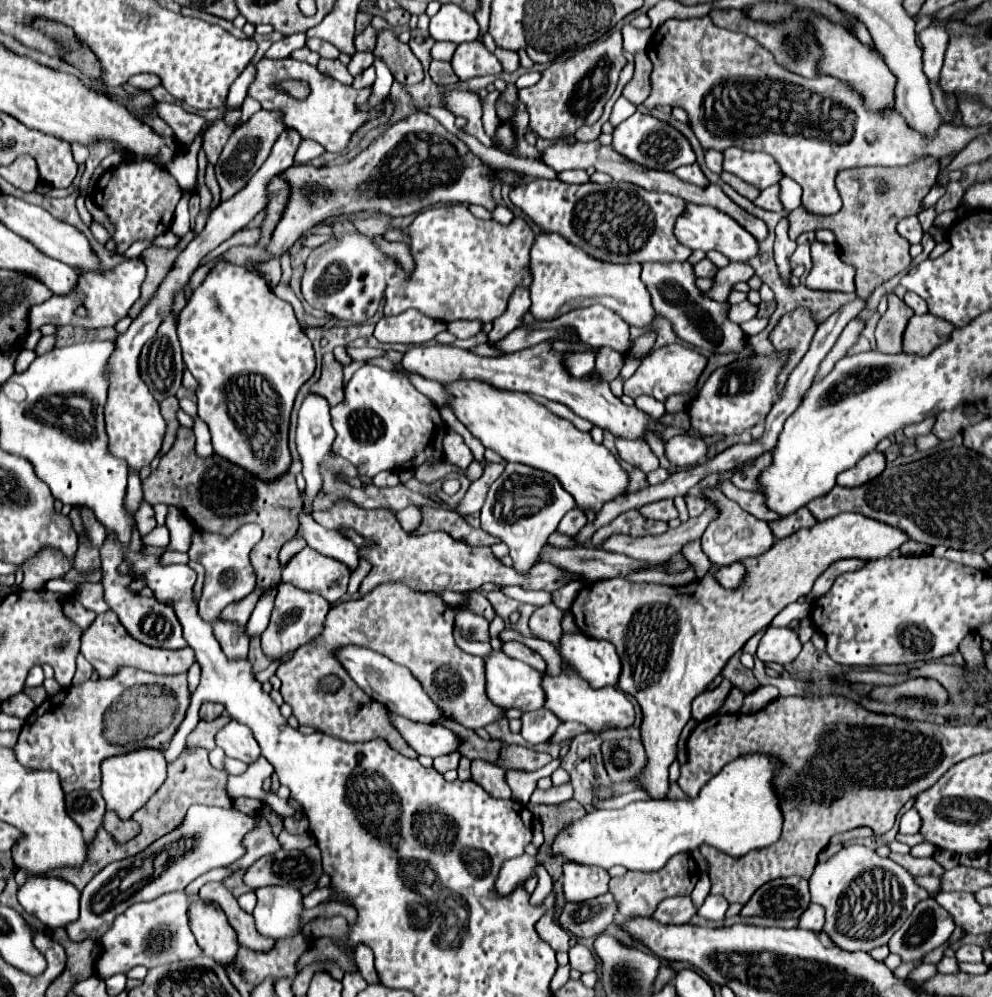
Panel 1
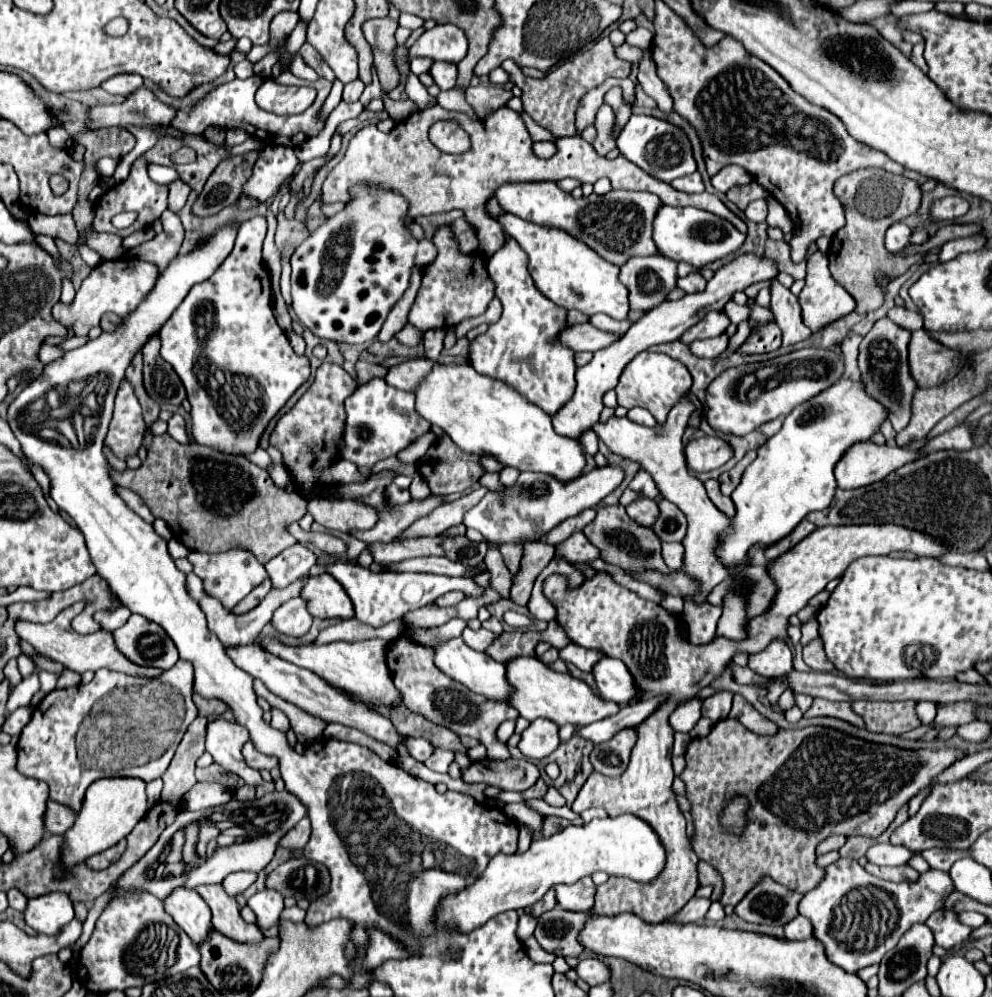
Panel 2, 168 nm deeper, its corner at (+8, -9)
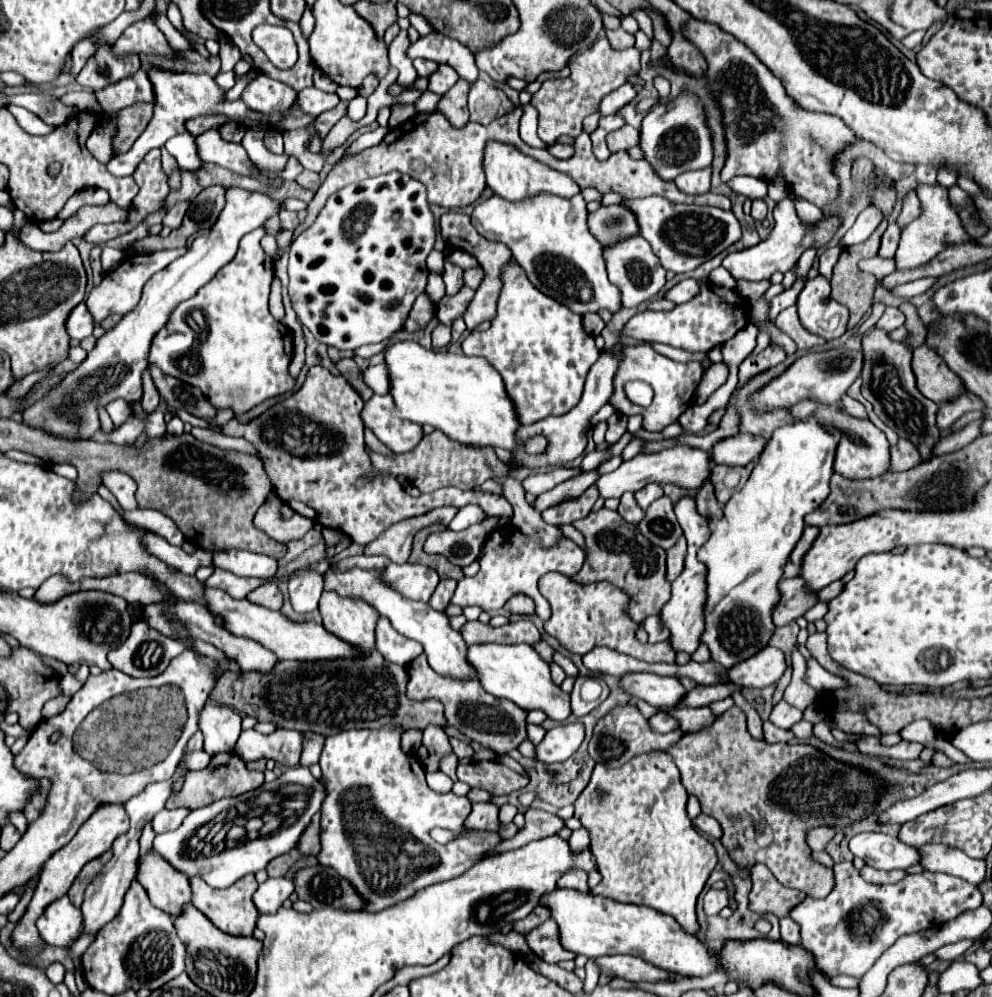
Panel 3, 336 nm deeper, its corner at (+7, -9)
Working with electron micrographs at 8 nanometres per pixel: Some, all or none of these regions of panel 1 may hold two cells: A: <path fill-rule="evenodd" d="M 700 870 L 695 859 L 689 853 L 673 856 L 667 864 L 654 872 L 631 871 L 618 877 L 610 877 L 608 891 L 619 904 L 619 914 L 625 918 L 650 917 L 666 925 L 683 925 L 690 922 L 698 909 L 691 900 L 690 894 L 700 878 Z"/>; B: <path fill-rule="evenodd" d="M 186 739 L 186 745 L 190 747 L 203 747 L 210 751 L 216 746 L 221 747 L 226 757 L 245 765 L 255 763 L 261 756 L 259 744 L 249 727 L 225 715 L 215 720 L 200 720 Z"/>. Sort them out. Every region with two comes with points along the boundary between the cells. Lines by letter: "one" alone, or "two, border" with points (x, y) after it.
A: two, border (689, 896), (672, 896), (663, 899), (656, 906), (650, 917)
B: two, border (232, 719), (214, 736), (216, 745)

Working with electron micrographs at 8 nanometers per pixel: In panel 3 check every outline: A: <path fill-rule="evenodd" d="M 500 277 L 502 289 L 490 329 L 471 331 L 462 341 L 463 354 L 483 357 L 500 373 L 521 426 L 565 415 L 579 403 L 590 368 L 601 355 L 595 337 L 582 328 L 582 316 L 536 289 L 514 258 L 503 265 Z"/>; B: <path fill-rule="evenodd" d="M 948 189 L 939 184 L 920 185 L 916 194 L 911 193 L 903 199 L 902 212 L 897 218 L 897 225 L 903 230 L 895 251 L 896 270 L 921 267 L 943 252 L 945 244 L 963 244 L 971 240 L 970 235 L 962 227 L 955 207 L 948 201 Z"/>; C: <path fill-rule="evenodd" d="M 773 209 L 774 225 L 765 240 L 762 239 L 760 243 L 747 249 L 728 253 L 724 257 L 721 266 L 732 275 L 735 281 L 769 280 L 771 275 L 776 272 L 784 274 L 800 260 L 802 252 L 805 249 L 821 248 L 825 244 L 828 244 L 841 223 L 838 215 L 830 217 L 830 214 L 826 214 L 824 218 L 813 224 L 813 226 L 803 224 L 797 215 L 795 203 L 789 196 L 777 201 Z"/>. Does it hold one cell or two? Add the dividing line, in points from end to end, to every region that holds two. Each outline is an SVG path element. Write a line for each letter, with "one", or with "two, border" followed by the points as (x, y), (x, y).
A: one
B: two, border (914, 194), (919, 201), (920, 211), (903, 228)
C: one

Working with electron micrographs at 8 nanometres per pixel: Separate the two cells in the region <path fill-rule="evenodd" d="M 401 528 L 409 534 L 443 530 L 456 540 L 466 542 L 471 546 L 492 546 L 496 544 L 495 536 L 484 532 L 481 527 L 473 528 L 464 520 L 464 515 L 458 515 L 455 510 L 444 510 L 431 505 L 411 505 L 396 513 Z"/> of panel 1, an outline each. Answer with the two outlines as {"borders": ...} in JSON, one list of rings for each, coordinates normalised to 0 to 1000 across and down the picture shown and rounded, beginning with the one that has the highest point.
{"borders":[[[[421,507],[410,508],[407,512],[400,514],[399,519],[404,530],[412,536],[421,533],[425,529],[425,523],[428,521],[425,511]]],[[[423,507],[427,518],[425,529],[418,533],[417,537],[447,532],[460,542],[470,544],[475,548],[496,548],[500,546],[499,538],[488,534],[485,529],[477,530],[468,522],[468,517],[462,517],[459,512],[448,512],[446,509],[435,509],[434,507]]]]}

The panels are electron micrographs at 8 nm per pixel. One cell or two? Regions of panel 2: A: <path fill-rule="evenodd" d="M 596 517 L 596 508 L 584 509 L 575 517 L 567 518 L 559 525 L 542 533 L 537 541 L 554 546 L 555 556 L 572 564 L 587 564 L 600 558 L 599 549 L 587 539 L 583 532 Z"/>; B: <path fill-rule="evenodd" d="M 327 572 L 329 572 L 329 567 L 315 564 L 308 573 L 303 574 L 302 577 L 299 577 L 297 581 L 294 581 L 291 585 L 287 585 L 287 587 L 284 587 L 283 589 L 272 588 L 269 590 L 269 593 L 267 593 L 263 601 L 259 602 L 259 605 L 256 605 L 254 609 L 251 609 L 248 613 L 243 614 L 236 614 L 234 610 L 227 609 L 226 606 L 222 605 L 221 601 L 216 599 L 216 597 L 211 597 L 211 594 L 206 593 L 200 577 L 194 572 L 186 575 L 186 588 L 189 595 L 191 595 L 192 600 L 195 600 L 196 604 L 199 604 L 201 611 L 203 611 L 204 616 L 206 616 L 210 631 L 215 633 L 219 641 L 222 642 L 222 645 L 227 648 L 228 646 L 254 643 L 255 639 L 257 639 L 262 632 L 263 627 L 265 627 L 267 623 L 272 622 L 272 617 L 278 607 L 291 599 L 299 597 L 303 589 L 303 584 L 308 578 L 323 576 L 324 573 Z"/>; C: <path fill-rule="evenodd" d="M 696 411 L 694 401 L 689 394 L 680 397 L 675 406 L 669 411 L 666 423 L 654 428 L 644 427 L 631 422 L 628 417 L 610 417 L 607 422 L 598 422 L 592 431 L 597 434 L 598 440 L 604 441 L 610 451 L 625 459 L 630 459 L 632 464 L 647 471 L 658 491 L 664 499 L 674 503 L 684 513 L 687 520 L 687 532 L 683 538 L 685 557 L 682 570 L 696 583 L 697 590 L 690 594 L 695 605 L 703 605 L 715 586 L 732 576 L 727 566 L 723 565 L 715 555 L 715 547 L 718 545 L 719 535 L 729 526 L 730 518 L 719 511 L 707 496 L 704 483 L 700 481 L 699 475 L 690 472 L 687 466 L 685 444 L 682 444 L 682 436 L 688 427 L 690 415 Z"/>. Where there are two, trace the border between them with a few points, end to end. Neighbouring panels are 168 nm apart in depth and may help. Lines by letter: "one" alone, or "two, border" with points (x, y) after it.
A: two, border (581, 532), (579, 530), (574, 531), (565, 540), (553, 545)
B: one
C: one

